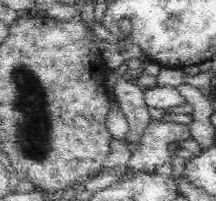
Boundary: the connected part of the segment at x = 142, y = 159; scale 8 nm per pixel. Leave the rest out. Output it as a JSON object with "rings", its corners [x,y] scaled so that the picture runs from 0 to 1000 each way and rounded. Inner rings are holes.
{"rings":[[[704,597],[657,667],[644,716],[611,721],[606,786],[583,836],[634,836],[708,856],[736,821],[782,806],[801,766],[782,726],[889,687],[884,647],[856,617]]]}

